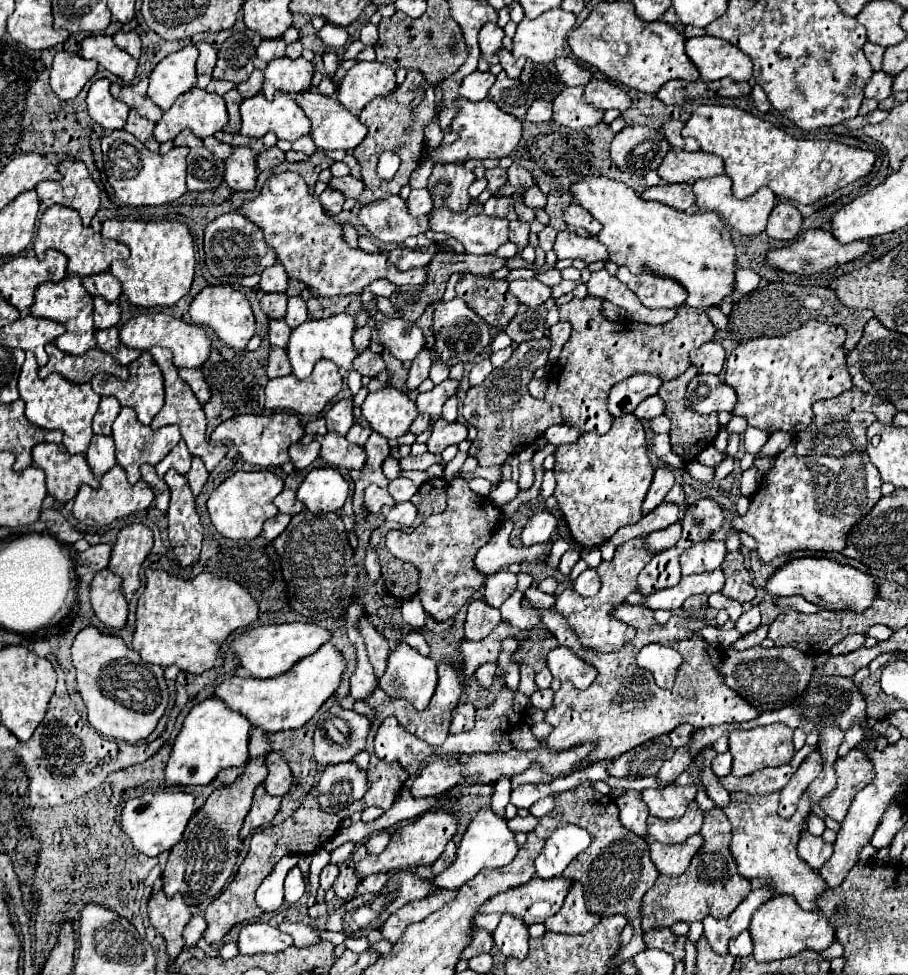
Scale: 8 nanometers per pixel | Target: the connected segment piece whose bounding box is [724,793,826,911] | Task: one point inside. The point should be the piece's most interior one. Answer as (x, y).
(764, 845)

